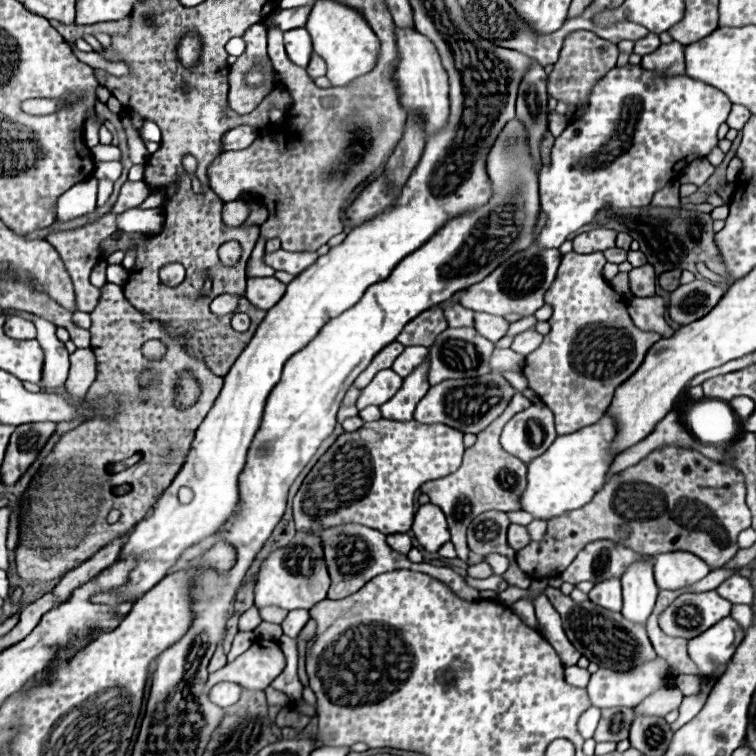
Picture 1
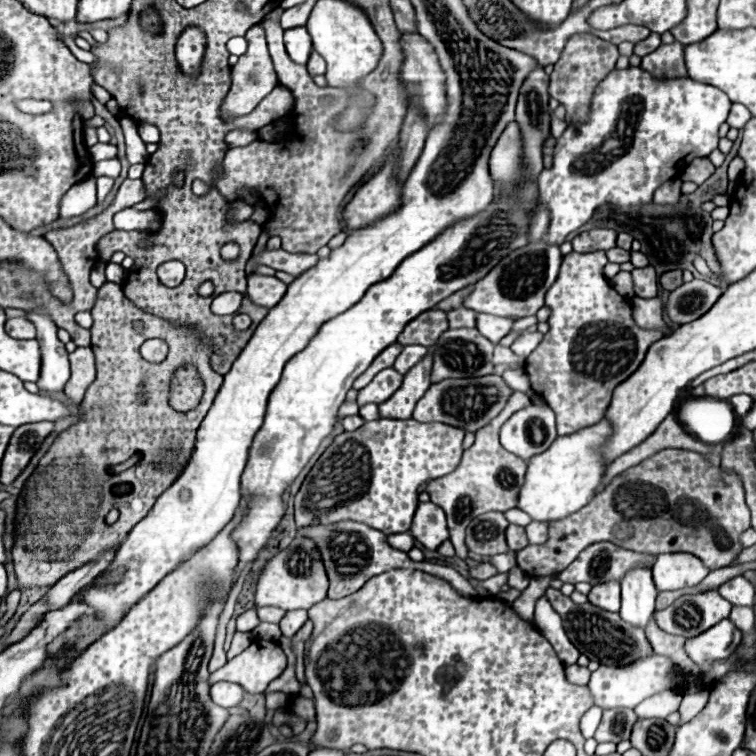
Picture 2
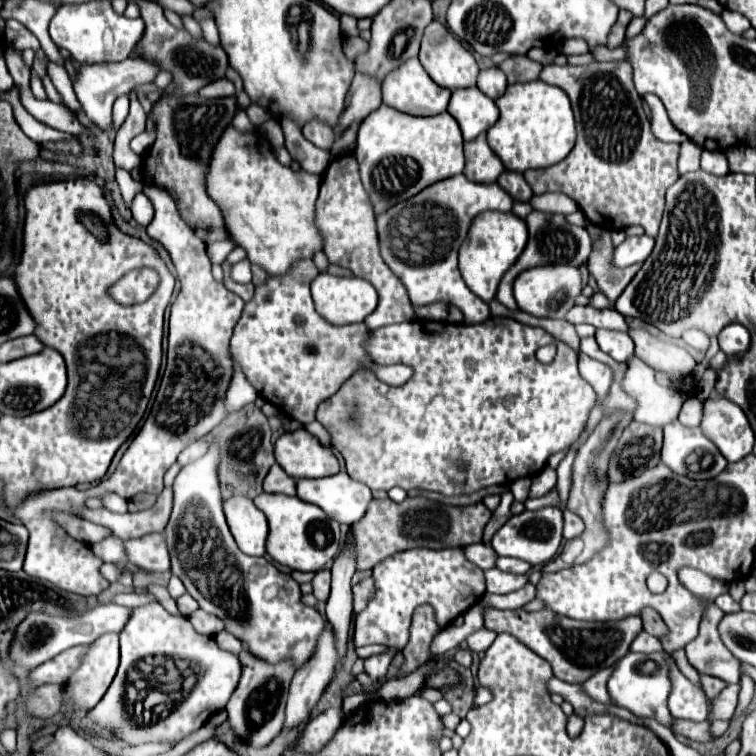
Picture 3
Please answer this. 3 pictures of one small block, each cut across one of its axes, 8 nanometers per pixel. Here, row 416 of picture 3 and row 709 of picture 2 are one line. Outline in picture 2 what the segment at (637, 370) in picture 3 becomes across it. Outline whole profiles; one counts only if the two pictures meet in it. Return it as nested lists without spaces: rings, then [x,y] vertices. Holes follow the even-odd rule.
[[[666,690],[666,692],[658,692],[654,696],[650,696],[648,700],[644,700],[635,709],[635,713],[639,718],[666,718],[668,714],[676,712],[682,700],[682,692],[678,690]],[[654,712],[654,714],[650,714]]]

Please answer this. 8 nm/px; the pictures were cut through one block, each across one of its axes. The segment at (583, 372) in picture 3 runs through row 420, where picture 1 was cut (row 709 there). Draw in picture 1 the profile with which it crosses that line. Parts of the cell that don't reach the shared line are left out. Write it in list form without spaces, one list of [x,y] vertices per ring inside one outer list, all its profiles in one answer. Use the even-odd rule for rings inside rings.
[[[594,706],[588,708],[588,710],[578,718],[578,732],[580,732],[580,736],[582,736],[584,740],[586,740],[586,738],[592,738],[594,730],[596,730],[596,724],[598,724],[598,718],[600,718],[600,710],[594,710]]]

